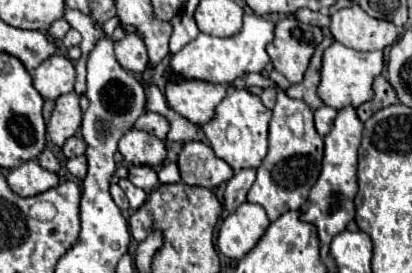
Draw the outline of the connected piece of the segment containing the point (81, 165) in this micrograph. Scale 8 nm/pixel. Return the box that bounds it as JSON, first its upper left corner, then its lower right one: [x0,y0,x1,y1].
[67,156,87,178]

